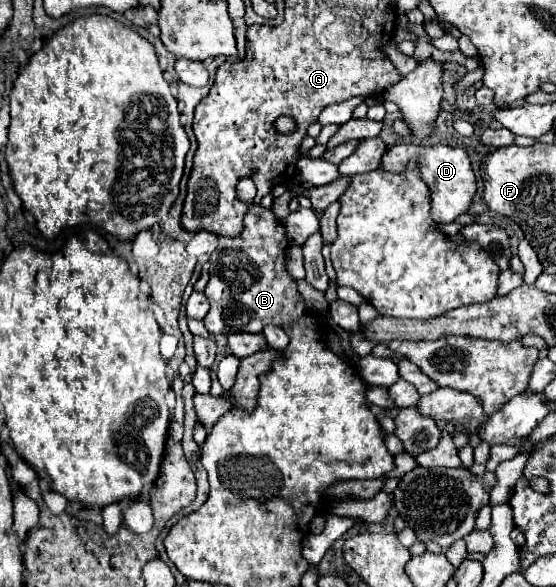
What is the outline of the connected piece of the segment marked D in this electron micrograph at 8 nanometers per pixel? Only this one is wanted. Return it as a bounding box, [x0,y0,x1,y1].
[414,146,476,224]

